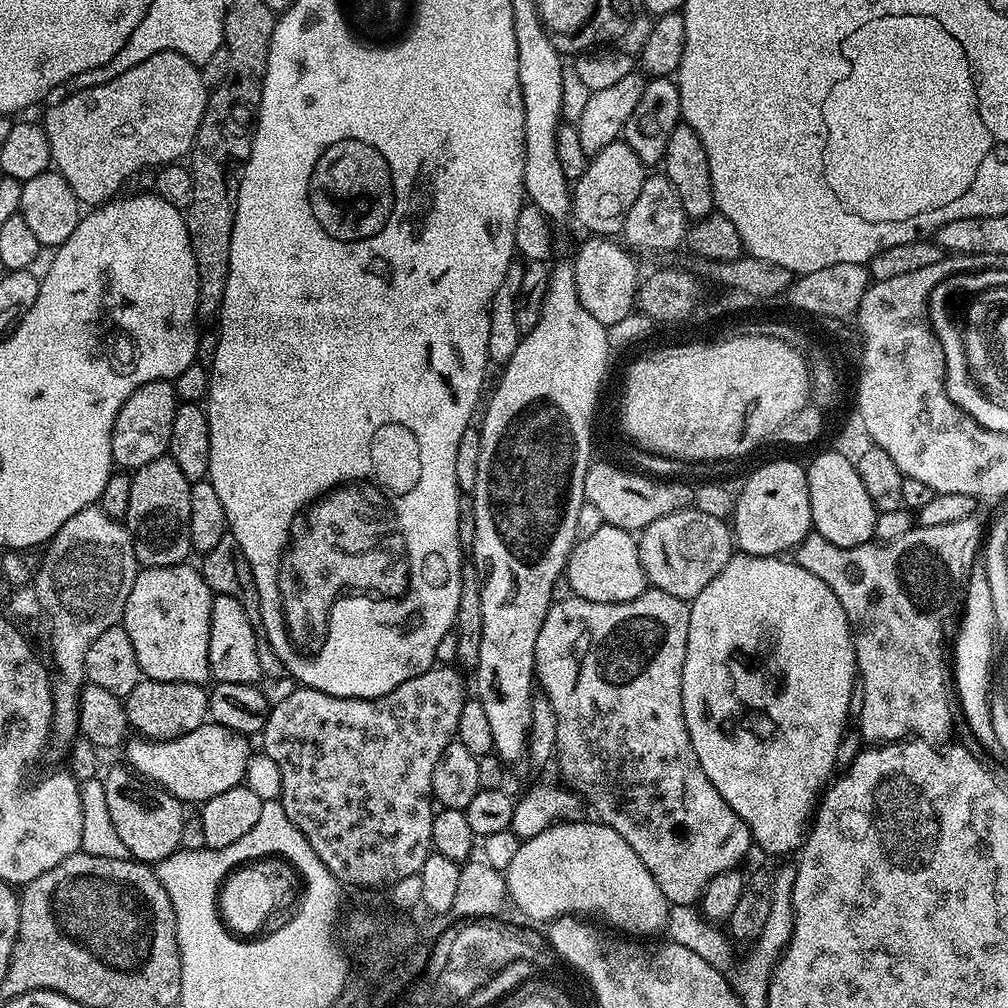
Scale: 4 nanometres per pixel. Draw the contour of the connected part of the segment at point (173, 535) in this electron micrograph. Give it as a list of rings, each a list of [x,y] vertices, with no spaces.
[[[169,455],[158,458],[154,462],[146,462],[146,466],[135,469],[131,473],[130,500],[123,523],[126,525],[129,534],[132,535],[132,545],[136,555],[137,565],[145,568],[165,568],[175,564],[185,563],[188,555],[193,555],[194,549],[190,542],[190,490],[191,483],[178,470],[178,462],[174,462]]]

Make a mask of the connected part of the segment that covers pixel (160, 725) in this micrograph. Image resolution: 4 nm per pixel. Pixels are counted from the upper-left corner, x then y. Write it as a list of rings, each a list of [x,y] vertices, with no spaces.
[[[141,679],[134,690],[126,698],[128,710],[128,722],[133,729],[136,728],[141,737],[149,740],[177,740],[182,738],[182,734],[190,734],[190,730],[198,730],[209,719],[208,712],[209,693],[201,685],[191,684],[190,682],[162,682],[161,680]]]

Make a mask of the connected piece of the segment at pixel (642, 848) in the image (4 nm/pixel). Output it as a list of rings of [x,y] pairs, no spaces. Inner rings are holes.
[[[649,587],[638,598],[630,602],[590,602],[581,596],[565,596],[557,599],[548,608],[546,618],[542,622],[542,630],[538,630],[538,642],[534,646],[536,659],[536,680],[539,691],[548,699],[554,710],[556,719],[556,755],[554,764],[560,767],[560,776],[565,785],[571,786],[590,809],[597,821],[622,834],[630,850],[642,858],[642,865],[650,872],[658,884],[662,894],[670,905],[695,905],[701,899],[704,888],[718,874],[735,869],[753,847],[752,831],[734,814],[734,810],[718,794],[718,790],[706,778],[702,770],[702,762],[698,762],[698,754],[694,754],[694,742],[690,742],[690,734],[686,730],[686,718],[682,710],[682,666],[686,662],[686,642],[688,641],[688,623],[690,622],[690,604],[687,600],[674,598],[674,594],[666,594],[662,590]]]

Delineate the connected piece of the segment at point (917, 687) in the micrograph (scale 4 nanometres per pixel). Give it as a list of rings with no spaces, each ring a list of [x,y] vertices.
[[[971,516],[970,518],[962,518],[959,522],[946,522],[946,526],[926,526],[925,528],[914,526],[902,537],[888,543],[869,542],[853,548],[834,546],[834,542],[826,542],[826,538],[812,534],[794,550],[794,563],[802,566],[802,570],[810,570],[810,574],[814,574],[814,578],[822,578],[822,582],[826,582],[826,586],[830,586],[830,590],[834,590],[834,598],[838,598],[838,602],[842,602],[842,610],[846,610],[846,618],[852,626],[852,642],[856,645],[858,679],[864,683],[865,688],[863,695],[865,705],[862,706],[862,712],[858,716],[858,727],[861,736],[869,745],[893,744],[895,740],[912,737],[927,740],[933,745],[940,746],[945,743],[943,740],[952,732],[954,696],[950,691],[950,685],[954,679],[953,669],[950,667],[950,653],[953,651],[957,629],[960,627],[961,612],[964,611],[968,576],[971,574],[972,564],[981,555],[982,541],[986,536],[985,529],[983,527],[980,529],[978,521],[976,516]]]

